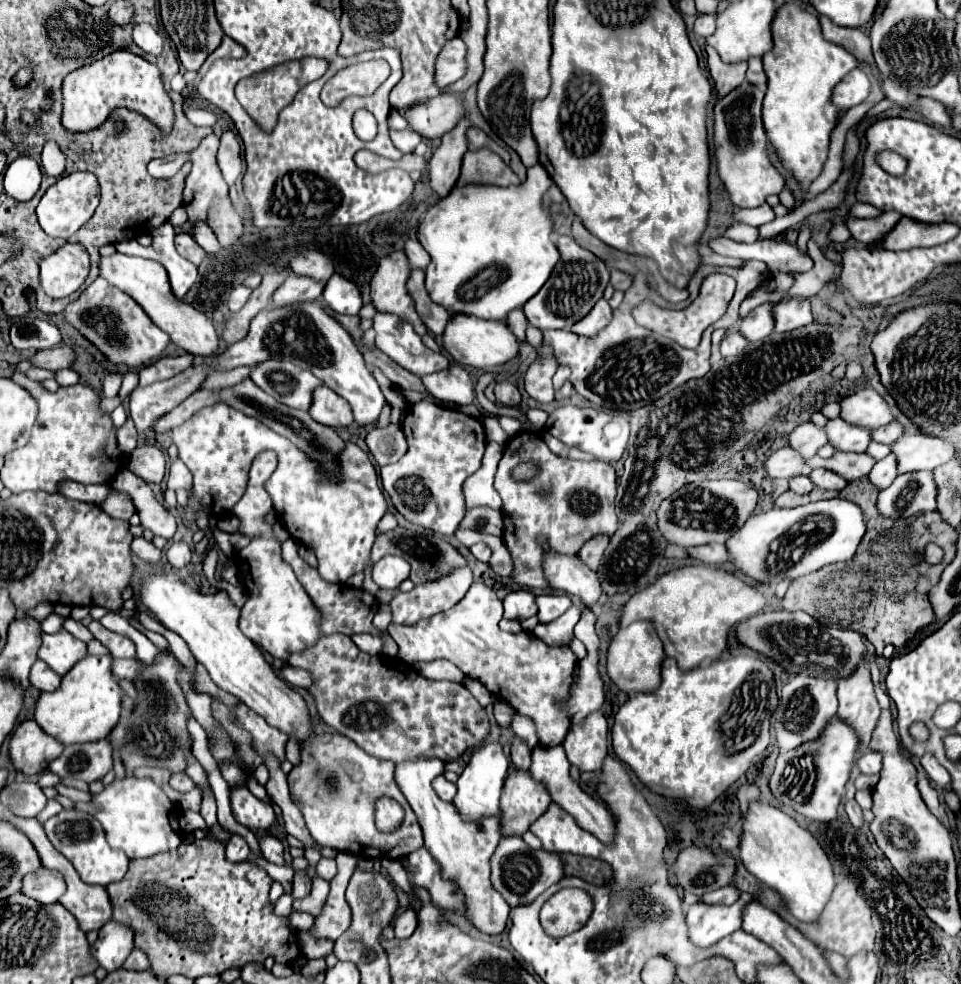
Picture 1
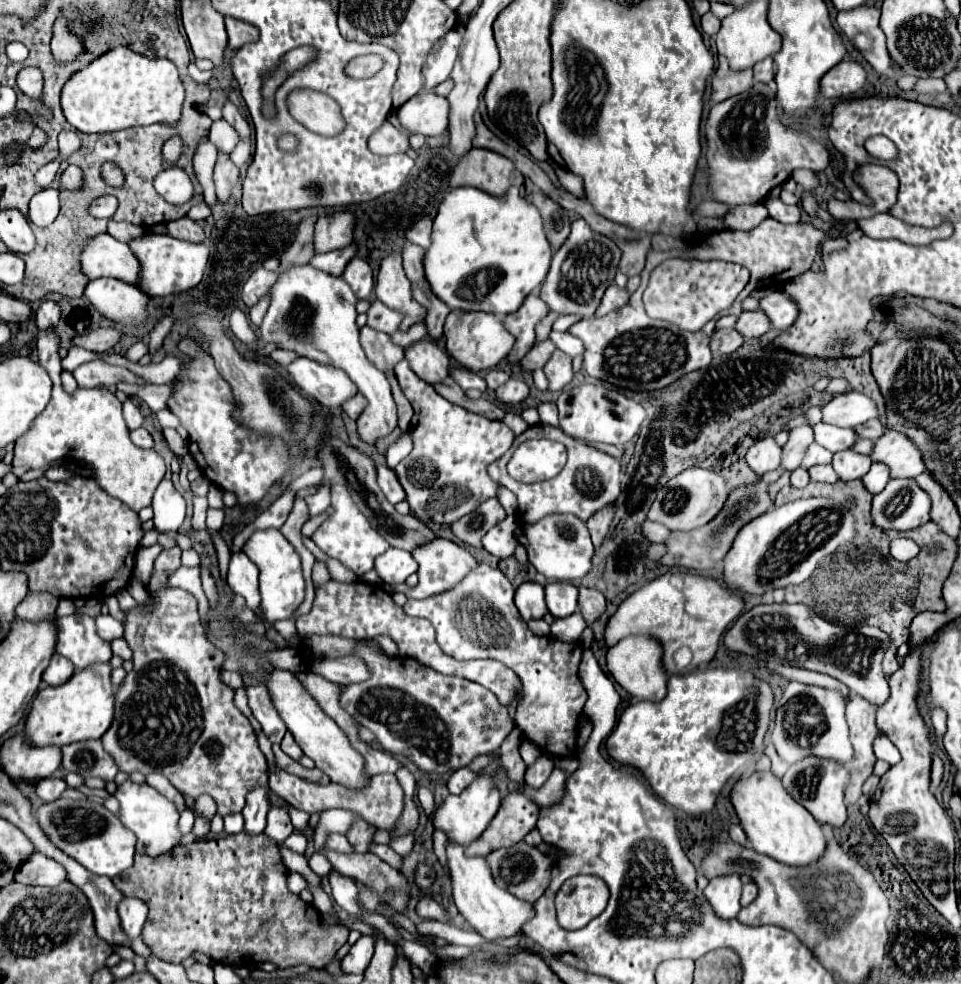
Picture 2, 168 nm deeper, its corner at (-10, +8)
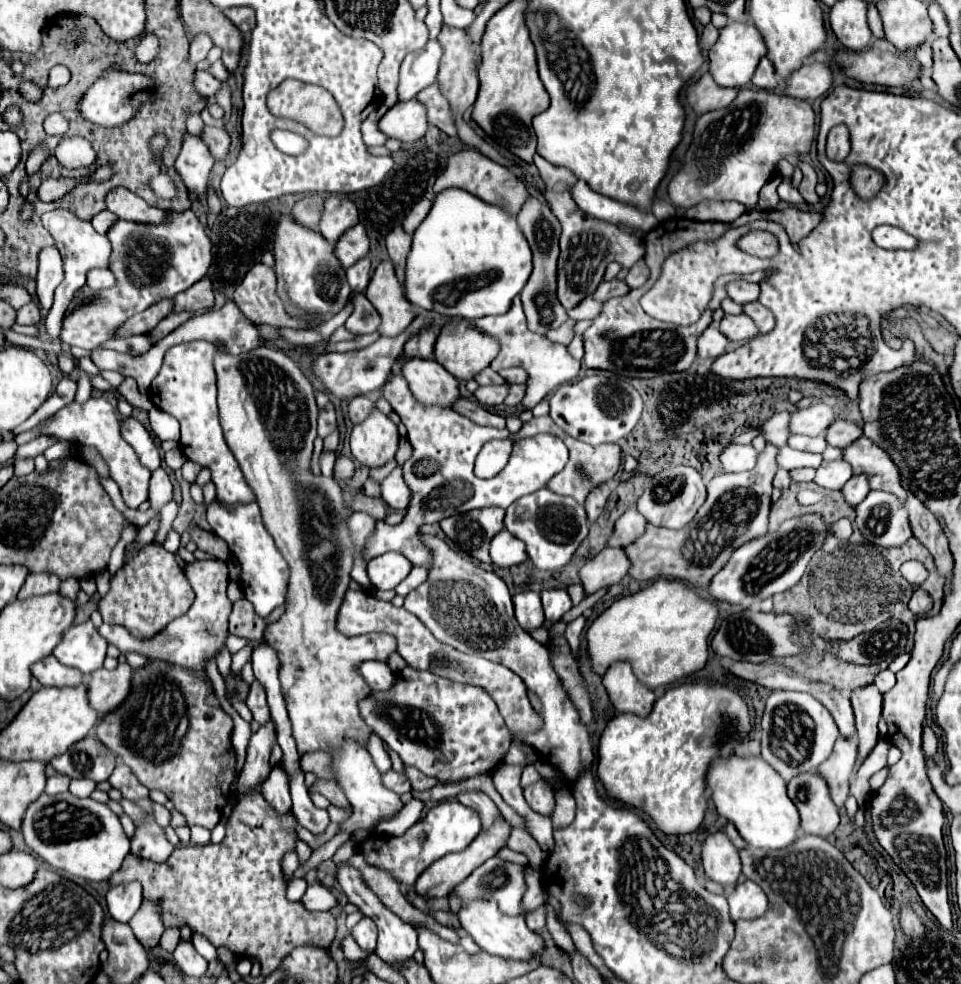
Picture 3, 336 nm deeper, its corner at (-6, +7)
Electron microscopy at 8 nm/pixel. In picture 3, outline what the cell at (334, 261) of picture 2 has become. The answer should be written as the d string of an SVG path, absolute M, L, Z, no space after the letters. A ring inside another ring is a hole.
M355 224L337 242L337 258L341 260L343 268L351 268L367 252L369 252L369 236L363 224Z

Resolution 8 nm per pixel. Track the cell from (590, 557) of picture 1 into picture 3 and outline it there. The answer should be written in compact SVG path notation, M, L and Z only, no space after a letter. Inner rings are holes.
M599 484L597 488L593 488L585 500L585 510L587 510L587 516L589 516L589 522L595 522L595 518L599 518L599 514L603 512L605 508L605 502L609 498L611 490L607 484Z

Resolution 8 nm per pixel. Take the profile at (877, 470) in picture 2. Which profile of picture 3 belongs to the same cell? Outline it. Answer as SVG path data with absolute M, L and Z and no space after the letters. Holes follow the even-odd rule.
M861 476L861 478L851 478L845 486L843 486L843 498L845 498L845 504L849 506L857 506L867 494L869 494L869 486L867 486L867 480Z

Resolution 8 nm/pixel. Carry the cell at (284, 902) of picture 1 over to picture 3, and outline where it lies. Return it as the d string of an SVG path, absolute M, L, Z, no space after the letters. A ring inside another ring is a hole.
M347 740L347 742L343 742L343 746L341 746L337 752L331 752L331 756L333 756L333 762L335 762L333 768L335 768L337 778L339 778L337 782L339 782L339 786L345 790L347 800L349 800L351 806L353 806L353 814L351 814L349 820L345 820L345 822L341 824L341 826L343 826L341 834L337 834L333 840L329 840L329 842L323 844L319 850L315 850L313 856L309 858L309 862L307 862L305 866L297 868L295 878L303 878L311 868L315 868L315 866L319 866L321 862L329 860L329 858L335 854L335 850L337 850L345 840L351 838L351 834L353 834L355 830L369 830L369 832L371 832L377 822L399 814L401 808L405 806L405 804L401 802L399 794L395 794L395 792L391 792L391 790L387 790L387 788L383 786L381 774L379 774L379 770L375 768L375 764L373 764L373 760L371 760L371 756L369 756L369 752L367 752L365 748L361 748L361 746L355 744L353 740Z

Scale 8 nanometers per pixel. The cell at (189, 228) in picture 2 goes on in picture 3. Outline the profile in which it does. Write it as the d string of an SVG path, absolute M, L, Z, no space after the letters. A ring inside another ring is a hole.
M127 188L109 190L105 196L105 206L115 216L119 216L123 220L131 220L131 222L155 224L155 222L165 220L165 210L149 206L143 198L129 192Z

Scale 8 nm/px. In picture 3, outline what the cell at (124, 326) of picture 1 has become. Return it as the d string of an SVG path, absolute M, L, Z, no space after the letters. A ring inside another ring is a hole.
M93 268L93 270L87 272L87 286L95 292L101 290L101 288L115 286L115 276L105 268Z

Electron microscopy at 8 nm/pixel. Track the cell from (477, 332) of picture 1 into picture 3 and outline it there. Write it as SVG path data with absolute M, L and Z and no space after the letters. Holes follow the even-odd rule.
M451 320L447 322L435 342L435 360L447 370L451 372L457 380L473 380L475 374L479 374L483 368L487 368L491 364L491 360L497 356L499 352L499 344L495 342L495 338L483 334L481 330L475 330L475 326L471 326L465 320Z

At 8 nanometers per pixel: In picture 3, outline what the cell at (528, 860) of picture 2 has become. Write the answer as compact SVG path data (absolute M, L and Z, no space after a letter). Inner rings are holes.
M489 858L459 886L455 886L453 894L461 900L461 906L471 900L497 900L499 910L511 916L523 912L521 898L525 890L523 866L501 858Z

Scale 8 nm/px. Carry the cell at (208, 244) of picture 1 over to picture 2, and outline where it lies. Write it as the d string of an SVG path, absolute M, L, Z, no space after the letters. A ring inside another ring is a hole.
M203 139L203 141L197 145L195 157L193 157L193 165L195 165L197 179L199 179L199 183L201 183L203 189L205 189L205 203L207 203L209 207L215 207L215 205L217 205L215 187L213 187L213 179L211 179L215 161L217 161L215 147L213 147L207 139Z

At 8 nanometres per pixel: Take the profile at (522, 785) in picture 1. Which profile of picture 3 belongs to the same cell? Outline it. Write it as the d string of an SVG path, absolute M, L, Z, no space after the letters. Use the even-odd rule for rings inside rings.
M499 820L495 822L495 826L491 826L491 830L487 832L481 832L465 850L461 852L453 852L453 854L447 854L443 860L437 860L433 862L415 882L415 892L425 898L425 900L431 900L431 898L443 898L443 896L449 896L449 892L459 884L463 882L475 868L479 868L487 858L491 858L493 854L497 854L499 848L503 848L507 844L507 838L509 838L509 832L511 832L511 826L507 820Z

